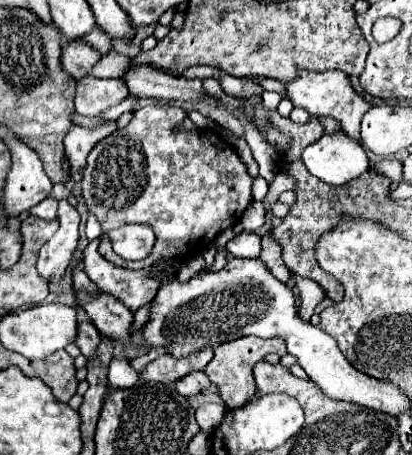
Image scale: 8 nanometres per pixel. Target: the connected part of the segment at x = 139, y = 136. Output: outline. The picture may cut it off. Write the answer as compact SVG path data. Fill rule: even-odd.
M156 104L134 110L130 124L100 140L100 144L96 144L88 156L88 166L82 176L82 194L88 210L92 210L102 224L102 230L114 230L124 224L150 224L156 234L152 254L146 256L142 262L122 260L112 250L112 242L108 238L102 238L100 254L116 266L140 270L140 266L152 266L166 258L178 260L198 254L224 228L230 228L238 220L236 202L252 202L252 178L248 176L246 166L238 158L236 150L216 132L178 128L184 116L186 112L172 104ZM164 211L170 211L172 226L164 226Z

